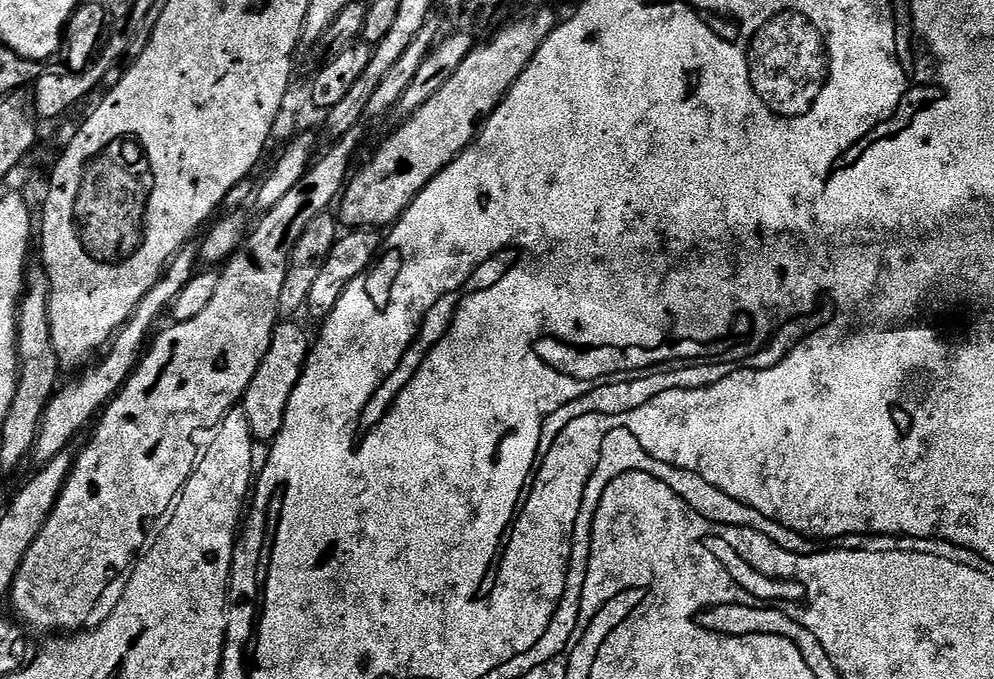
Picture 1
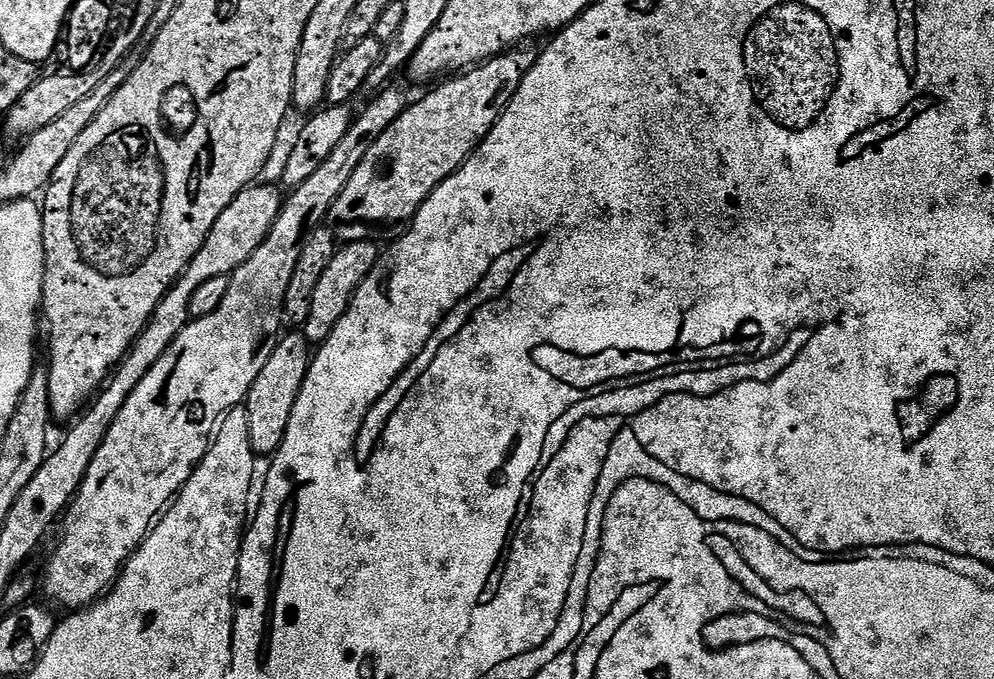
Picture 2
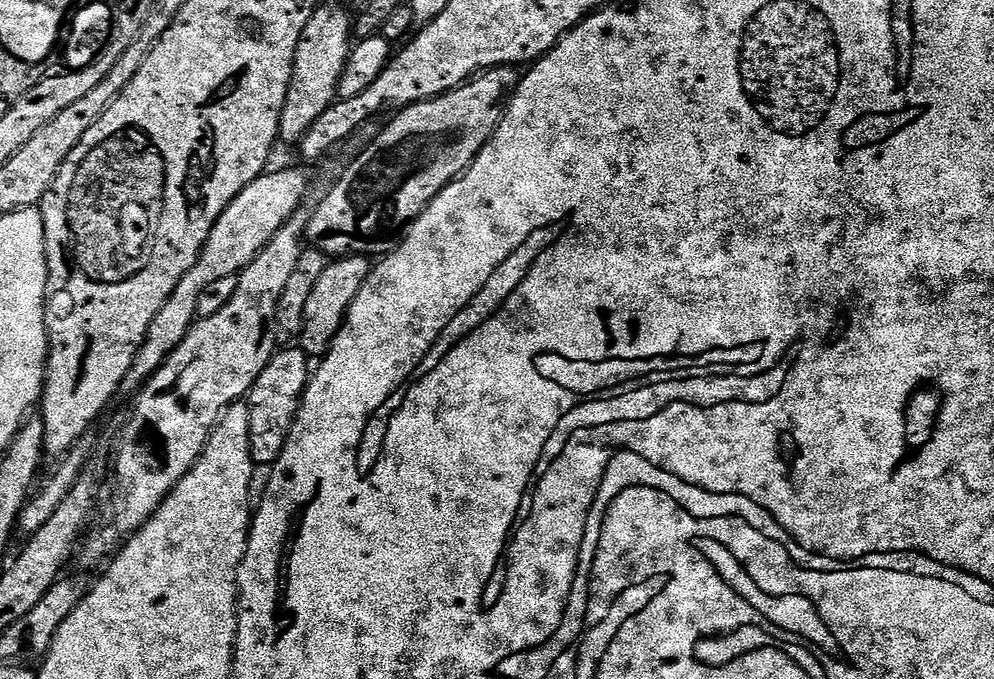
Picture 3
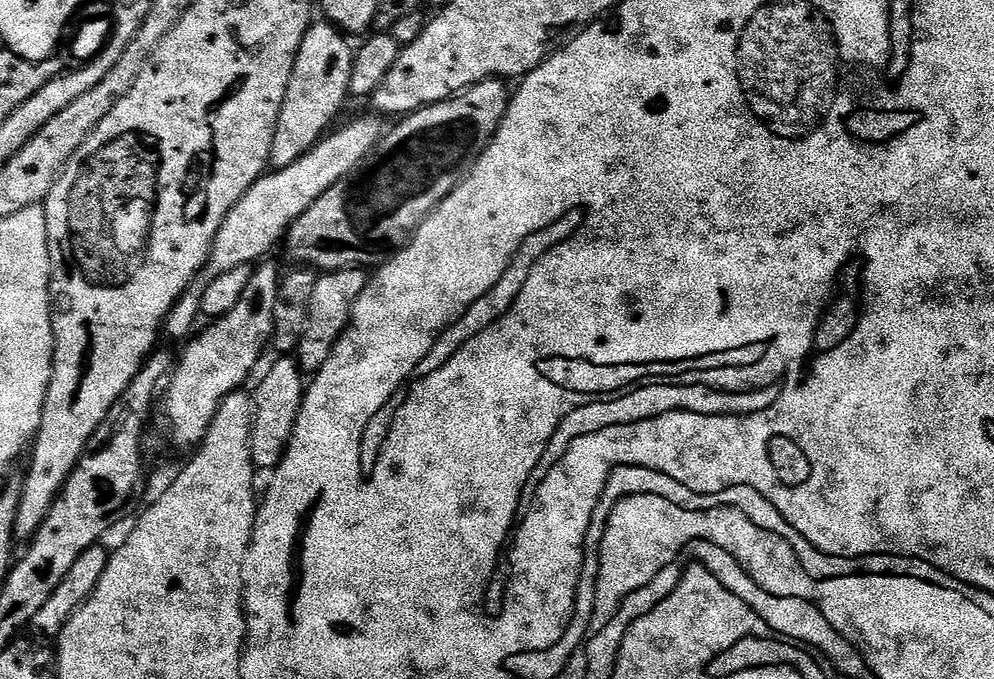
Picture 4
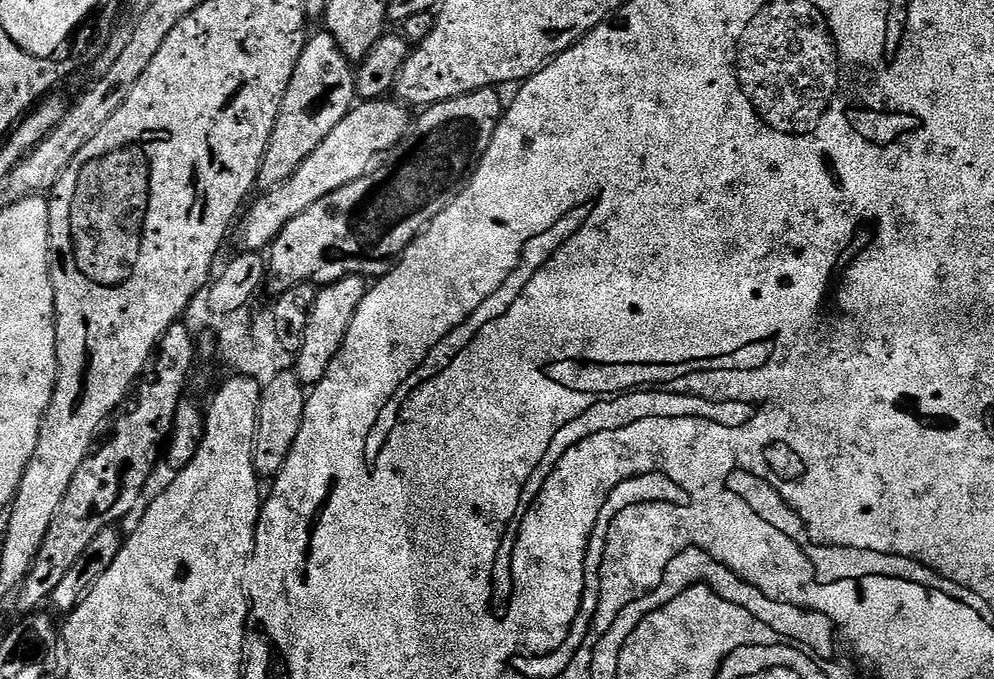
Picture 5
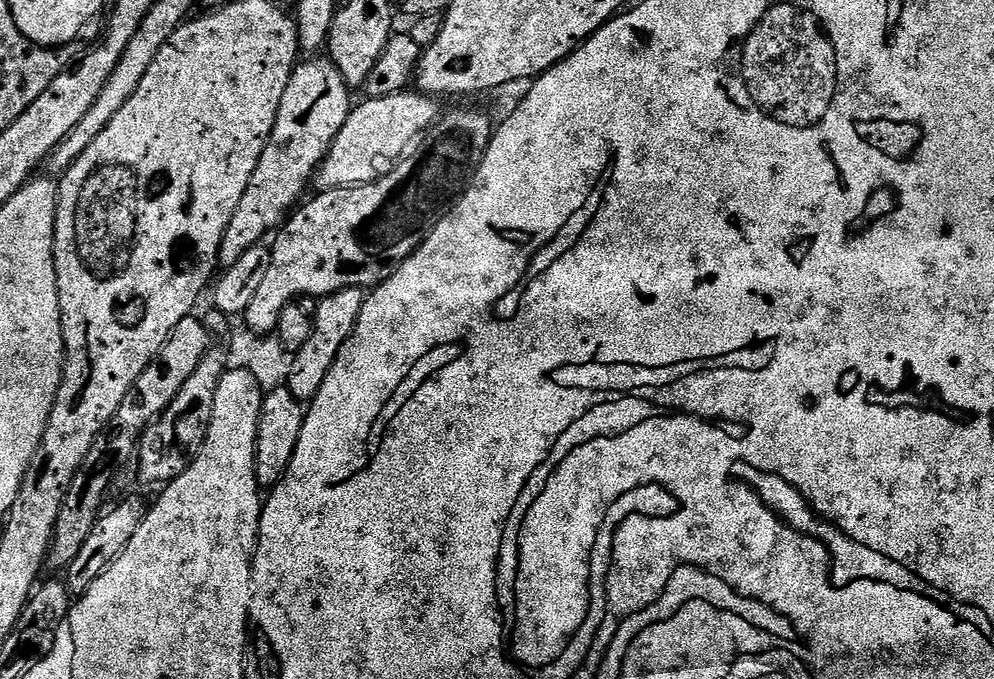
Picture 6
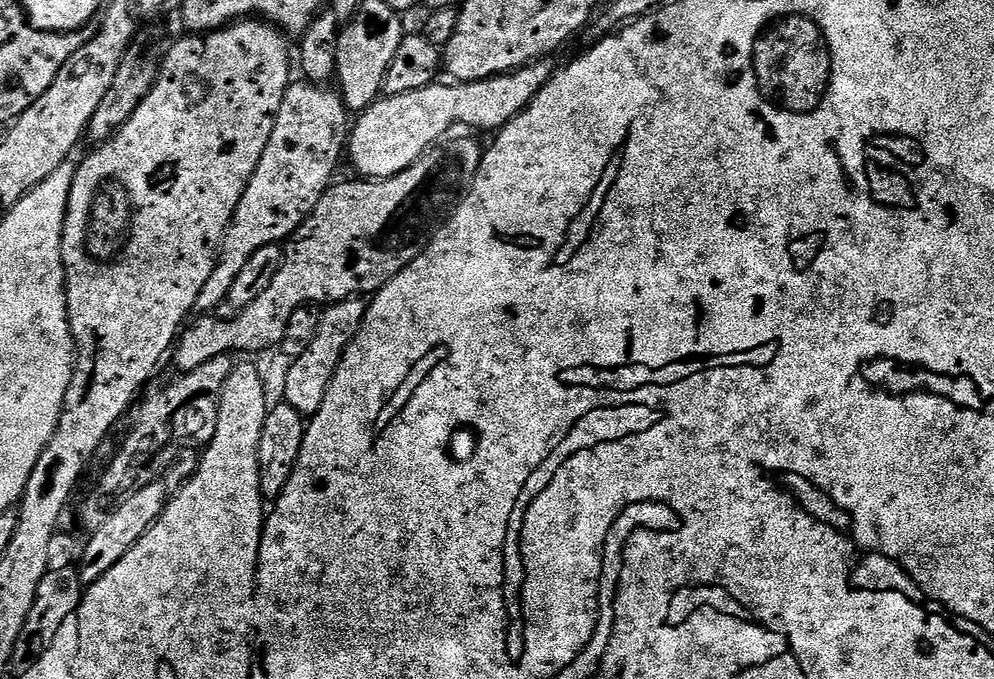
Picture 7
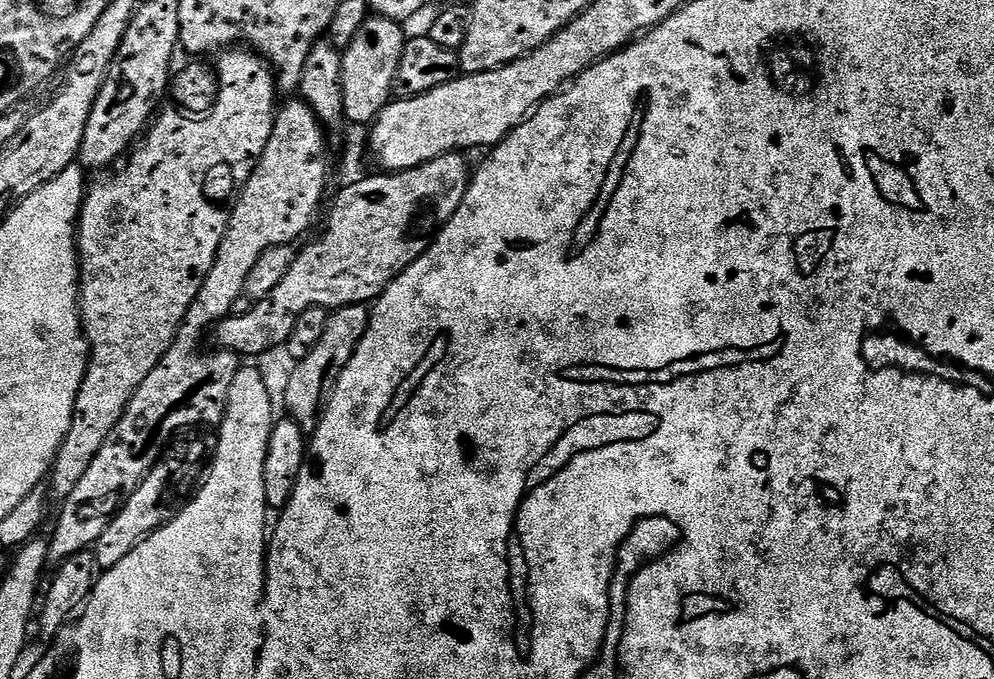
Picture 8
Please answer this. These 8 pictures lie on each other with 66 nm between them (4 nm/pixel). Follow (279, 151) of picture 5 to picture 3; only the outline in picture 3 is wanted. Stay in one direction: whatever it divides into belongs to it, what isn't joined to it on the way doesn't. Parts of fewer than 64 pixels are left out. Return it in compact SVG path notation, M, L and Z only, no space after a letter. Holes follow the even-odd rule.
M328 4L317 7L312 13L306 30L298 42L294 58L294 70L286 94L286 106L282 106L279 139L289 146L299 145L310 126L314 125L326 110L338 99L338 82L354 47L354 20L349 9Z

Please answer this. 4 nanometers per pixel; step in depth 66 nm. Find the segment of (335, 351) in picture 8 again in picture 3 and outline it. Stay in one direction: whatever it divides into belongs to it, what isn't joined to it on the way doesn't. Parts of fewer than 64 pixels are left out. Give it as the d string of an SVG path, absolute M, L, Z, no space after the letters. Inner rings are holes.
M367 255L342 256L326 266L326 271L322 273L322 278L318 278L306 302L306 318L298 337L299 347L310 358L322 358L328 353L340 327L344 325L354 298L358 298L358 290L366 286L366 278L370 278L373 267L373 261Z

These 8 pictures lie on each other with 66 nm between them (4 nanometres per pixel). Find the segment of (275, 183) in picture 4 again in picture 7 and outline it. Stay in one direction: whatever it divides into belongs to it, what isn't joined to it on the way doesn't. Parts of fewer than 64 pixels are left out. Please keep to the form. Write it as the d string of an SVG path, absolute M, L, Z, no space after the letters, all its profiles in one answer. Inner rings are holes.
M547 59L537 60L535 64L525 64L489 80L437 82L422 90L410 90L410 94L375 100L365 112L359 113L357 120L360 121L351 125L346 145L347 159L352 159L361 177L385 180L418 162L421 154L441 143L455 124L465 124L468 130L481 128L489 134L495 133L524 111L538 90L546 86L554 73L553 66L548 63Z

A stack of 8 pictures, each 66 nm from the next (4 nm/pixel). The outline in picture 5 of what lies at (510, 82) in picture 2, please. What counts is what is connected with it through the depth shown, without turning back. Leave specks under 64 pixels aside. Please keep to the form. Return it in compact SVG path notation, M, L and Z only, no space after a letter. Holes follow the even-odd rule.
M483 88L425 107L421 111L424 113L417 120L415 117L410 124L411 135L416 135L413 144L401 143L398 150L385 159L389 160L384 165L381 163L373 167L362 178L342 186L342 190L326 194L326 198L314 202L310 210L286 222L286 226L272 241L270 255L267 257L271 283L276 283L277 289L283 290L299 284L333 284L347 276L385 276L401 254L432 225L434 218L438 218L446 206L450 206L450 202L467 186L478 170L494 138L494 130L500 124L500 117L504 115L506 104L505 101L500 101L498 93L496 88Z

